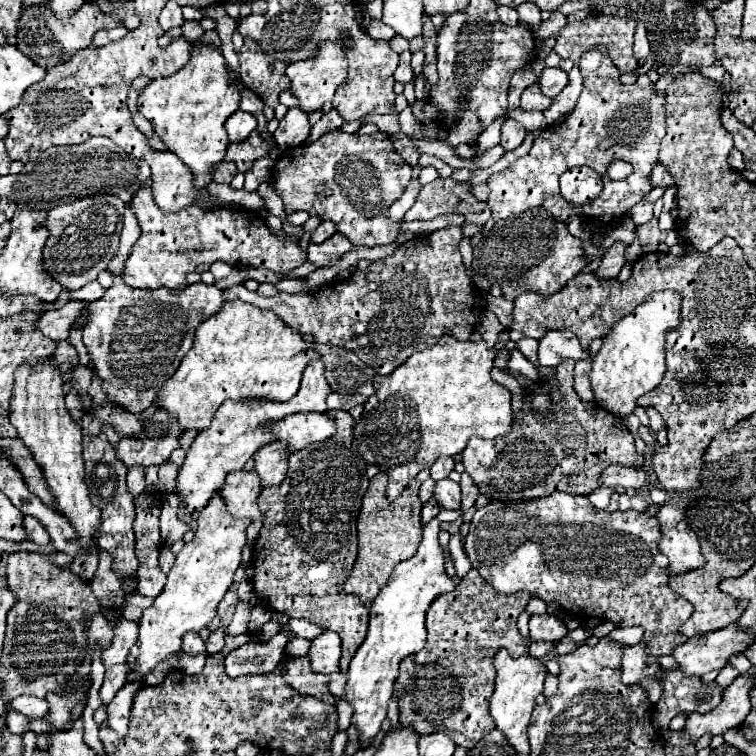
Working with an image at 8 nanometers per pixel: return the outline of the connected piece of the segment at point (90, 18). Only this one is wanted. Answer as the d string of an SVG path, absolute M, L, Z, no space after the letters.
M84 3L80 9L76 9L68 21L60 21L54 11L46 5L32 5L24 7L22 15L18 19L18 33L16 33L16 47L26 53L36 65L42 67L52 67L62 61L68 61L74 57L76 51L90 47L92 37L100 29L112 29L118 27L118 19L112 17L110 13L104 13L98 9L96 3Z

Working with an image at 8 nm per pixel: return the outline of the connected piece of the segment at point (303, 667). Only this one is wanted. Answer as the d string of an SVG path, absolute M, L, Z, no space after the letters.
M296 657L286 661L286 669L282 673L284 681L294 687L298 693L312 695L326 703L336 703L338 699L328 689L328 675L318 675L310 667L310 657Z

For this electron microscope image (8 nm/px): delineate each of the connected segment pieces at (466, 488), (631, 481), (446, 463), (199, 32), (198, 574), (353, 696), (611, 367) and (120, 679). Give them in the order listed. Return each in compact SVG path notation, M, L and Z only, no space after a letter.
M462 473L460 487L462 487L462 511L468 511L470 507L474 507L480 491L468 473Z
M610 465L602 473L604 487L632 487L640 489L648 483L648 473L644 467L628 467L628 465Z
M440 457L440 459L430 467L430 477L432 477L434 481L446 479L452 469L454 469L454 459L452 459L452 457Z
M186 21L184 25L182 25L182 31L184 31L184 39L186 41L196 41L196 39L200 39L202 35L204 35L204 29L202 29L202 25L200 23L194 23L194 21Z
M218 493L200 511L200 517L196 519L196 523L198 523L198 529L194 533L194 539L190 543L186 543L184 549L176 555L176 563L174 563L174 567L168 573L168 581L166 581L162 593L154 599L154 605L148 607L144 611L144 615L140 617L140 621L138 621L138 629L140 629L138 641L134 643L134 647L128 653L128 665L132 665L134 667L132 671L136 671L136 673L148 675L166 655L170 655L174 651L180 651L182 635L186 631L200 631L202 627L206 627L214 619L218 603L222 601L222 597L230 589L230 585L234 581L232 577L234 577L236 569L242 563L242 549L246 545L246 527L250 525L250 519L232 517L228 513L226 505L224 505L222 495Z
M436 517L422 525L422 541L418 545L416 555L412 559L402 561L400 565L394 567L388 583L382 587L378 597L372 601L372 607L370 607L370 629L368 629L366 641L360 645L360 649L356 651L356 655L354 655L352 663L350 663L348 685L346 685L346 701L354 707L352 723L360 731L360 747L362 749L372 743L372 739L380 731L382 721L386 719L386 707L388 707L388 701L390 701L390 697L394 693L394 683L398 679L400 663L404 661L404 657L424 649L424 645L426 645L424 621L426 621L428 607L432 605L432 601L436 597L440 597L442 593L450 593L456 587L456 583L444 571L444 549L438 543L438 533L440 533L440 521Z
M674 291L652 293L642 305L630 315L620 319L610 333L606 333L602 349L592 359L590 381L596 395L596 403L618 415L626 417L636 409L636 399L656 389L666 373L664 343L666 333L680 327L680 301L682 297Z
M114 665L114 669L106 669L106 677L104 677L104 685L100 689L100 697L104 703L110 703L114 699L114 693L120 689L120 685L124 685L128 673L128 665Z

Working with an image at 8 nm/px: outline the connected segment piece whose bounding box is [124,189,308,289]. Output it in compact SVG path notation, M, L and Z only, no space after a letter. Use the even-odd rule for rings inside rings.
M138 189L132 201L142 235L126 261L124 281L130 287L184 289L188 285L188 273L208 271L214 261L224 261L232 267L242 265L270 269L276 275L286 275L308 259L308 253L300 249L298 239L276 239L262 221L262 217L244 209L200 209L196 205L190 205L176 213L166 213L156 207L150 189ZM238 221L242 221L242 225L238 225Z

